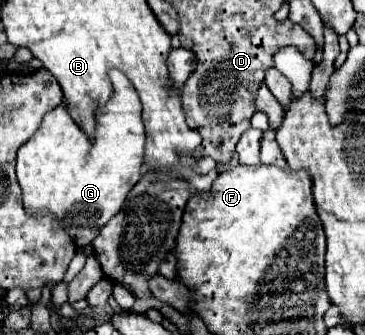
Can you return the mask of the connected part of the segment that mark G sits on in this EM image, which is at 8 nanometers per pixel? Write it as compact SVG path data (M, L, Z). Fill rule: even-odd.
M112 73L112 87L114 87L114 93L112 93L112 101L108 101L106 105L102 105L102 109L100 111L96 111L96 137L94 139L90 139L78 125L76 125L76 121L72 119L72 115L70 115L70 111L68 111L68 107L66 107L66 103L62 103L62 105L58 105L56 109L52 109L52 111L48 111L46 115L44 115L44 119L42 119L42 123L40 123L40 127L36 129L36 133L18 149L18 161L16 161L16 175L18 175L18 181L20 181L20 187L22 187L22 193L24 193L24 207L26 207L26 211L30 211L30 213L36 213L36 211L44 211L44 209L48 209L48 211L52 211L60 221L62 221L62 225L66 227L66 231L68 231L68 235L74 239L74 243L78 245L78 247L86 247L86 245L90 245L94 239L96 239L96 235L100 233L100 229L120 211L120 207L122 207L122 203L124 203L124 199L126 199L126 195L128 195L128 191L140 181L140 177L142 177L142 167L144 167L144 125L142 125L142 103L140 103L140 99L138 99L138 93L136 93L136 89L134 89L134 85L130 83L130 79L124 75L124 73Z

